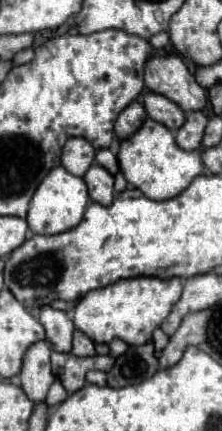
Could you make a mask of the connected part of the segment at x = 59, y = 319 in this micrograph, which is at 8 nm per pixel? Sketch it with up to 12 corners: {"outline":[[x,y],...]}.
{"outline":[[52,307],[40,309],[48,347],[72,351],[72,319]]}

